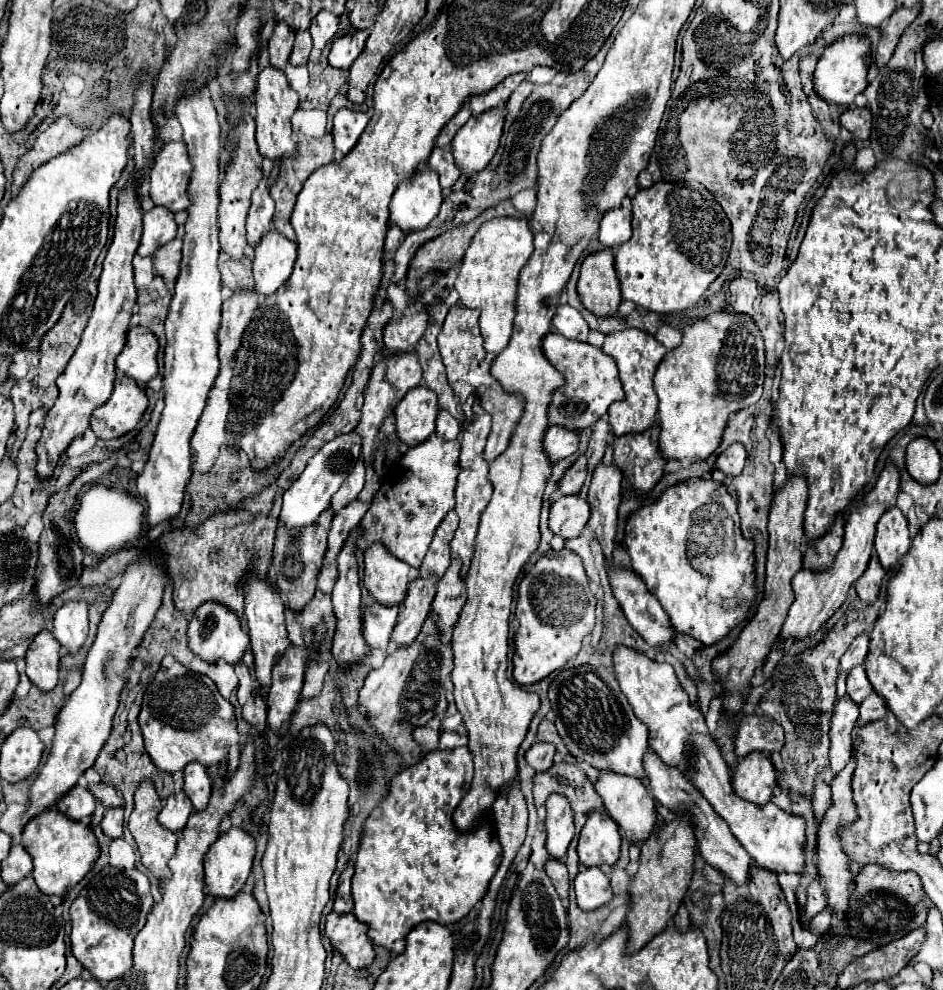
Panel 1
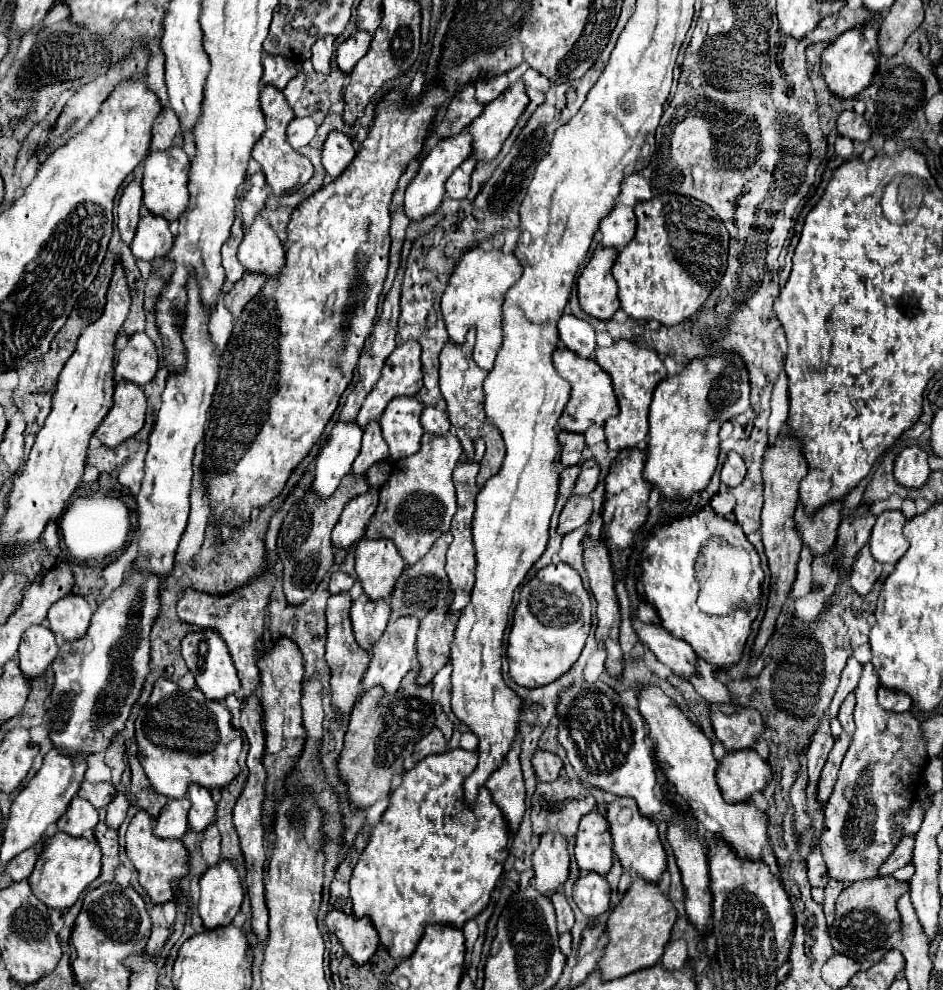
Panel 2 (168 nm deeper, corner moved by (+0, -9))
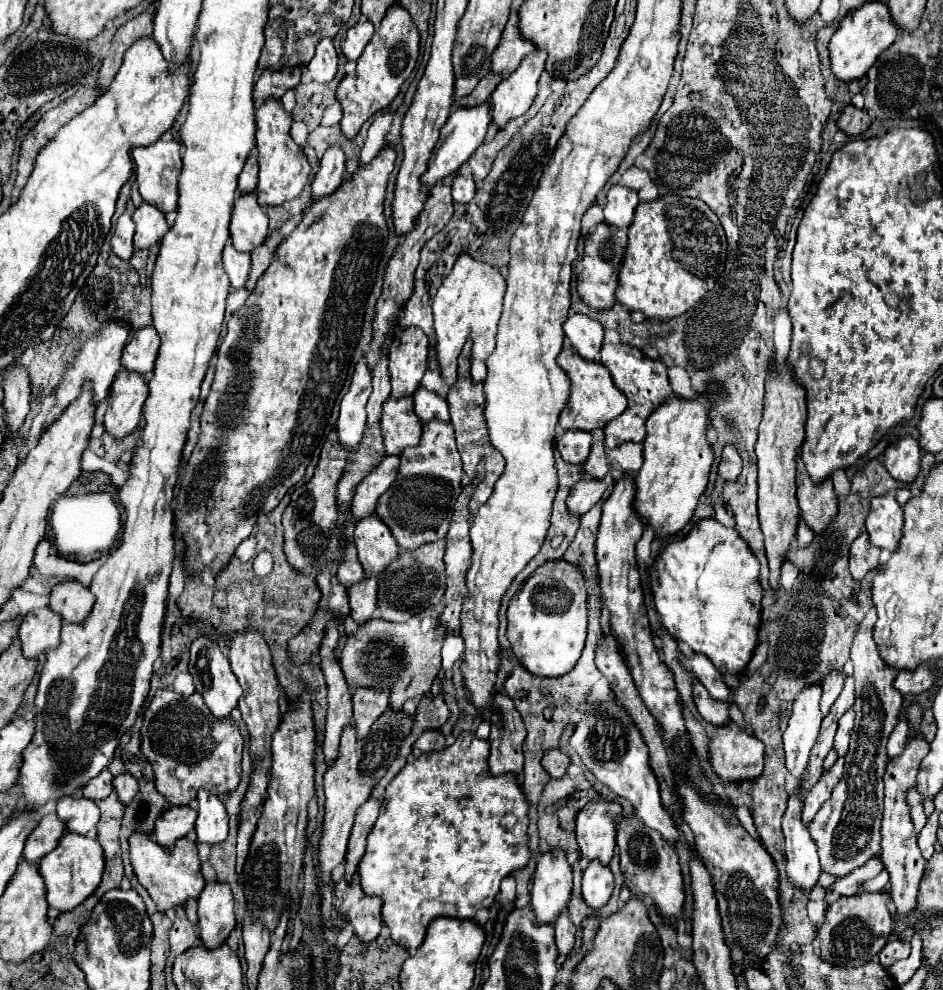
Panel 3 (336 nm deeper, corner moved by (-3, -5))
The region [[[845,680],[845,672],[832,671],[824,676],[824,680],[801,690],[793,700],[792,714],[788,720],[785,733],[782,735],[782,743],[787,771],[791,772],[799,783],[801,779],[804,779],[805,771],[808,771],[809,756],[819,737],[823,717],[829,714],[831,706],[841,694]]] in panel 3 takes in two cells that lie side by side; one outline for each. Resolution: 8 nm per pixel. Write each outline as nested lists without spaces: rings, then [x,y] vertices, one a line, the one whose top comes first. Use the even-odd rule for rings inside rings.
[[[832,671],[824,676],[824,680],[820,681],[823,687],[823,693],[820,698],[820,710],[824,716],[829,714],[831,706],[841,694],[845,680],[845,672]]]
[[[816,682],[796,694],[788,726],[782,735],[785,766],[799,783],[808,771],[809,756],[819,737],[824,717],[820,710],[822,693],[821,683]]]

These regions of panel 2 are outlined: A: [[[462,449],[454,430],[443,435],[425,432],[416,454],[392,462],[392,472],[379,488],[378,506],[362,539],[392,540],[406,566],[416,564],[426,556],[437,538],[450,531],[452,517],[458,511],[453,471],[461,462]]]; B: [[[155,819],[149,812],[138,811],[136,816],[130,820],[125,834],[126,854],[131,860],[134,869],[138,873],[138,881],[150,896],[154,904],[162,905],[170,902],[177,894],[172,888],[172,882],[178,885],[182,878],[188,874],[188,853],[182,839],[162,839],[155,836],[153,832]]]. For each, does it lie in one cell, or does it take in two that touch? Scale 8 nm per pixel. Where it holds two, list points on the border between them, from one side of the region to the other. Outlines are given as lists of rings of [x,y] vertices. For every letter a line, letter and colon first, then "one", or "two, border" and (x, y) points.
A: one
B: one

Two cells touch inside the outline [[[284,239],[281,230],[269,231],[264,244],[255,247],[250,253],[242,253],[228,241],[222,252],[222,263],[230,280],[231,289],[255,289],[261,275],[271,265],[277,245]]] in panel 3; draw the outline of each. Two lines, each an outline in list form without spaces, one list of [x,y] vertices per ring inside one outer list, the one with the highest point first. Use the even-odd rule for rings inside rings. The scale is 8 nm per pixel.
[[[275,229],[275,231],[269,231],[264,244],[260,244],[260,247],[255,247],[253,251],[250,252],[251,268],[246,283],[246,290],[252,291],[255,289],[261,275],[263,275],[265,270],[271,265],[271,260],[273,260],[277,245],[281,243],[283,239],[284,235],[281,233],[281,230]]]
[[[228,241],[222,252],[222,263],[230,280],[231,289],[246,288],[251,268],[250,253],[242,253]]]

